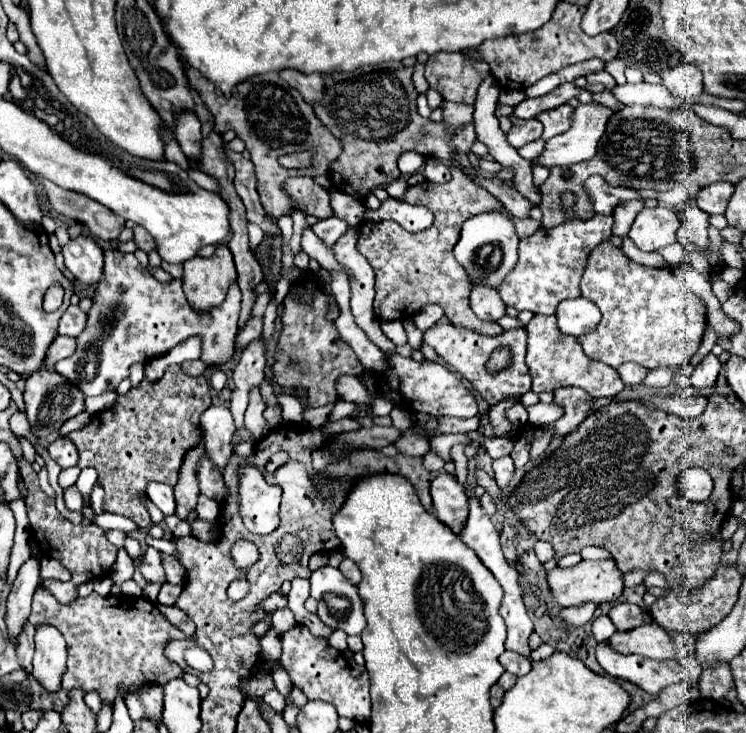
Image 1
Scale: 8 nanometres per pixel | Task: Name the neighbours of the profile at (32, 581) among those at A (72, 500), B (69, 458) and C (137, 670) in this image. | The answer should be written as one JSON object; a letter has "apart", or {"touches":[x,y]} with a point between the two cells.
{"A":"apart","B":"apart","C":{"touches":[31,601]}}

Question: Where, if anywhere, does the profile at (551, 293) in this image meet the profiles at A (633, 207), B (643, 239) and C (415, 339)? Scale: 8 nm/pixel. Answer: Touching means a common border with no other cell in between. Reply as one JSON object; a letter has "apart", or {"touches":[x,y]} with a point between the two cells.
{"A":{"touches":[612,224]},"B":"apart","C":"apart"}

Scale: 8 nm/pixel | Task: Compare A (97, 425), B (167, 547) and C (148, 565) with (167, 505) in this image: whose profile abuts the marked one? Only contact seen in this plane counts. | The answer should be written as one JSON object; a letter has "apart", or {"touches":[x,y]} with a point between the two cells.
{"A":{"touches":[156,481]},"B":"apart","C":"apart"}

